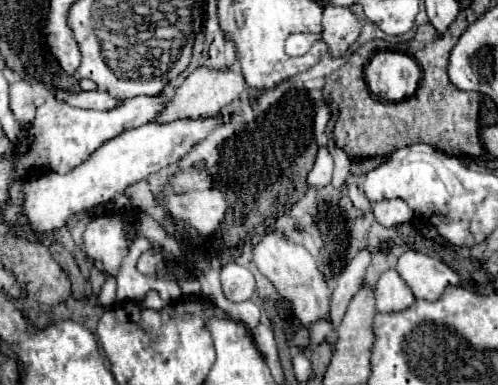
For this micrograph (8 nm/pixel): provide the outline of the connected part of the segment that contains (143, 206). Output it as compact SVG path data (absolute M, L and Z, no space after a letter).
M135 182L135 186L127 186L127 190L123 190L123 194L131 200L133 208L139 212L149 214L151 218L155 218L157 222L161 222L169 232L173 232L173 224L177 224L173 218L167 218L167 214L161 210L161 206L155 202L151 190L149 190L149 182Z

